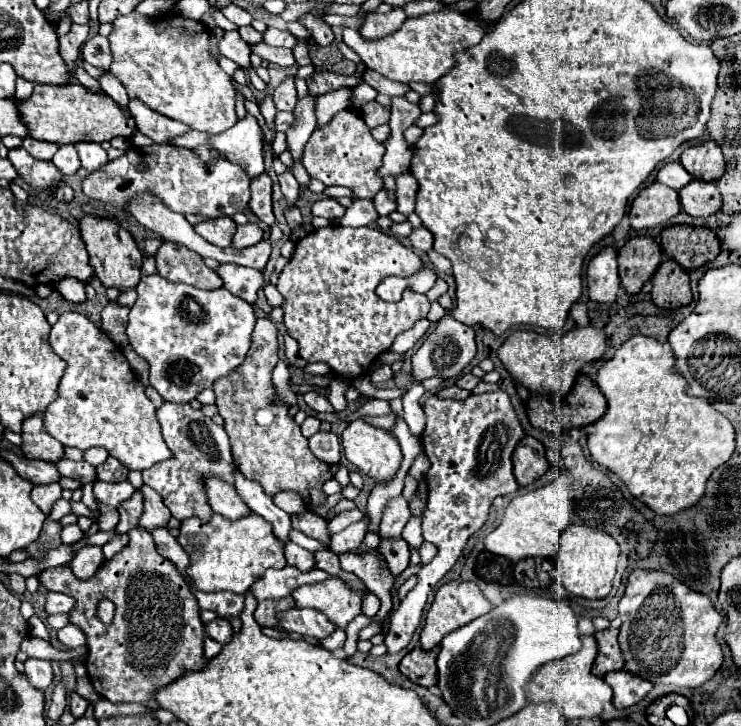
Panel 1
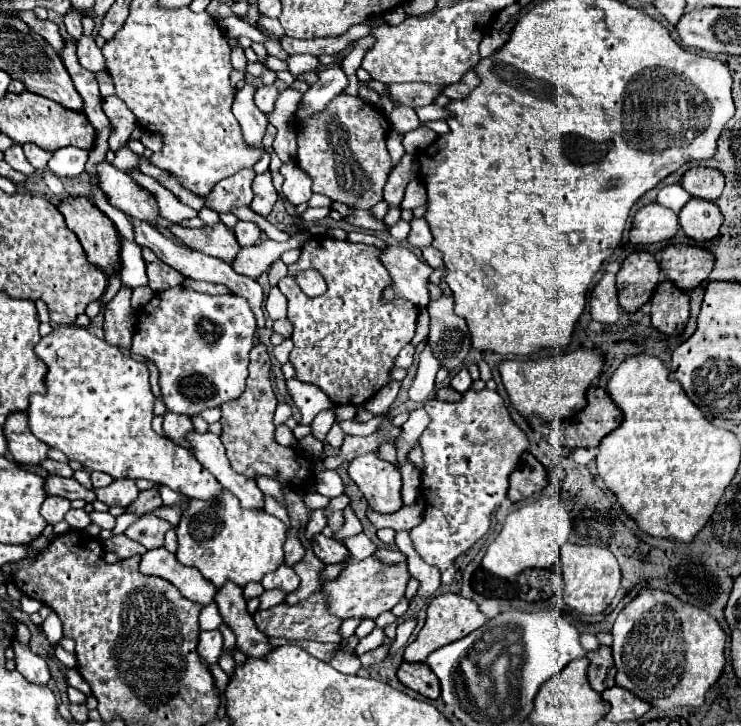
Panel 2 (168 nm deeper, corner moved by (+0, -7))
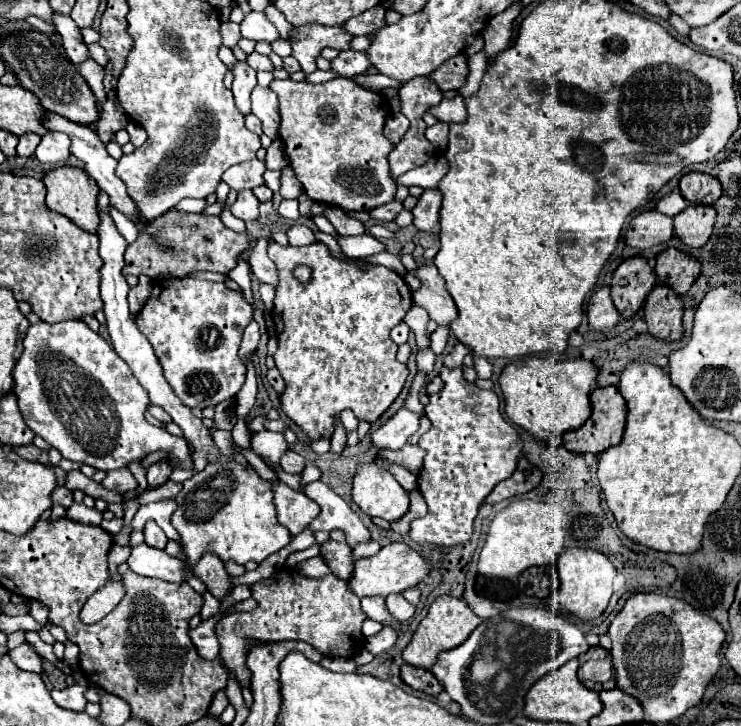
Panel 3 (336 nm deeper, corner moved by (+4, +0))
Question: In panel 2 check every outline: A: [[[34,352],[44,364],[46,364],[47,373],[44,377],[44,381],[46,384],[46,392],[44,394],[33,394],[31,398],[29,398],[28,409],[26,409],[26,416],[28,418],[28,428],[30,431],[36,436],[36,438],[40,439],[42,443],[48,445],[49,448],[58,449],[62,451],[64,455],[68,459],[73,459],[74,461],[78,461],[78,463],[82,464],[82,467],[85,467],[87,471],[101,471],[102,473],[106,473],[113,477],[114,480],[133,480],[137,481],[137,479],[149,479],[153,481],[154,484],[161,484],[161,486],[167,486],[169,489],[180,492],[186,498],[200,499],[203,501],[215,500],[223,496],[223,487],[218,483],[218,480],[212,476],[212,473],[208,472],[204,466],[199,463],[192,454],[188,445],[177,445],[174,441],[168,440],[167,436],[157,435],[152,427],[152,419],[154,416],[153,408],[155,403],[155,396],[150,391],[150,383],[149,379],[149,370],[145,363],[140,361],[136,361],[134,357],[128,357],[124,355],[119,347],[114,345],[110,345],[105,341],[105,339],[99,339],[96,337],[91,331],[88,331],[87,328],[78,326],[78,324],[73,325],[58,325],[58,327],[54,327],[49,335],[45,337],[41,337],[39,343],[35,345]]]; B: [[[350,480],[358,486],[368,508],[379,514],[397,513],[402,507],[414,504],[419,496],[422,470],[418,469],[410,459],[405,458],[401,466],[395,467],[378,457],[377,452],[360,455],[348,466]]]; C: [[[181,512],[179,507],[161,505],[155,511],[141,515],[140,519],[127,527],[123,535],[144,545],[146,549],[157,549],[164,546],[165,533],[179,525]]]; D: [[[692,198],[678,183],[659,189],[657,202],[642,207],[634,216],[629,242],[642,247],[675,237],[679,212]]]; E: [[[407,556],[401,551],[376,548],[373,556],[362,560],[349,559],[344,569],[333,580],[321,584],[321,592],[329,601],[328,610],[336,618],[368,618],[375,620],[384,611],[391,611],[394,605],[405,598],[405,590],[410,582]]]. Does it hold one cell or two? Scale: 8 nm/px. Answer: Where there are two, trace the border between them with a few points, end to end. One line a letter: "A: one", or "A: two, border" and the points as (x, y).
A: one
B: two, border (399, 467), (401, 479), (400, 495), (403, 505)
C: two, border (150, 512), (163, 518), (172, 527)
D: two, border (657, 201), (667, 207), (678, 214)
E: two, border (374, 556), (377, 556), (383, 562), (406, 562)

